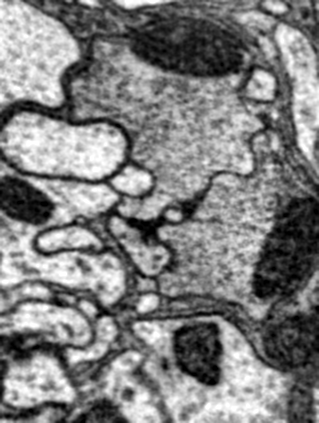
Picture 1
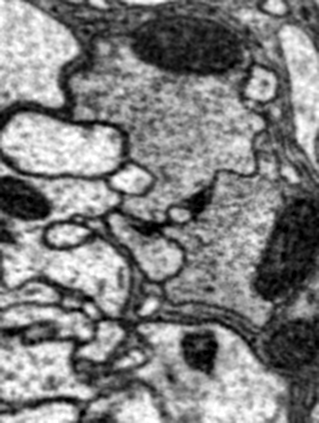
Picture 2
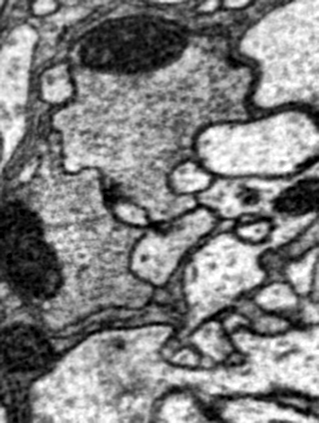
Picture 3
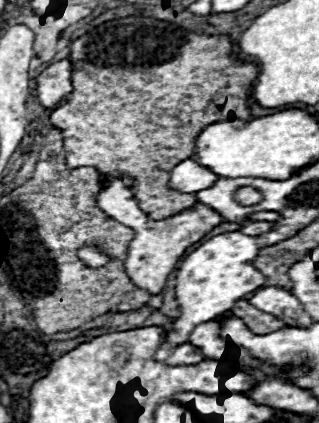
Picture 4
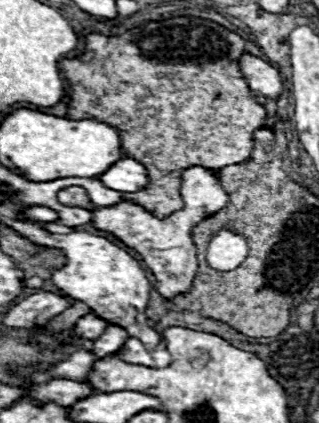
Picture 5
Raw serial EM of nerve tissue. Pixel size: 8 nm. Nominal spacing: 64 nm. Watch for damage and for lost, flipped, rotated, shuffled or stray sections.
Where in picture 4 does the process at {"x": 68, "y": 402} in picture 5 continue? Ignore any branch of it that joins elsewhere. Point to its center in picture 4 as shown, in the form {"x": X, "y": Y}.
{"x": 269, "y": 393}

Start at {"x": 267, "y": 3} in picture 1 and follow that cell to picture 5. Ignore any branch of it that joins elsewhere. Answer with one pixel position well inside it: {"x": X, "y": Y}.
{"x": 276, "y": 2}

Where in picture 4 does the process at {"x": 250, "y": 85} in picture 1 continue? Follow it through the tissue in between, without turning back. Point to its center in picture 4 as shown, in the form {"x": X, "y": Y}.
{"x": 53, "y": 83}

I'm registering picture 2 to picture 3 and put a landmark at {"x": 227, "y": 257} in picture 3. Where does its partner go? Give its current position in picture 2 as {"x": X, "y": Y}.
{"x": 91, "y": 257}

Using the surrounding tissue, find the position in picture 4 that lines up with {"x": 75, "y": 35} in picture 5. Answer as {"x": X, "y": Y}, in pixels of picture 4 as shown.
{"x": 243, "y": 35}

